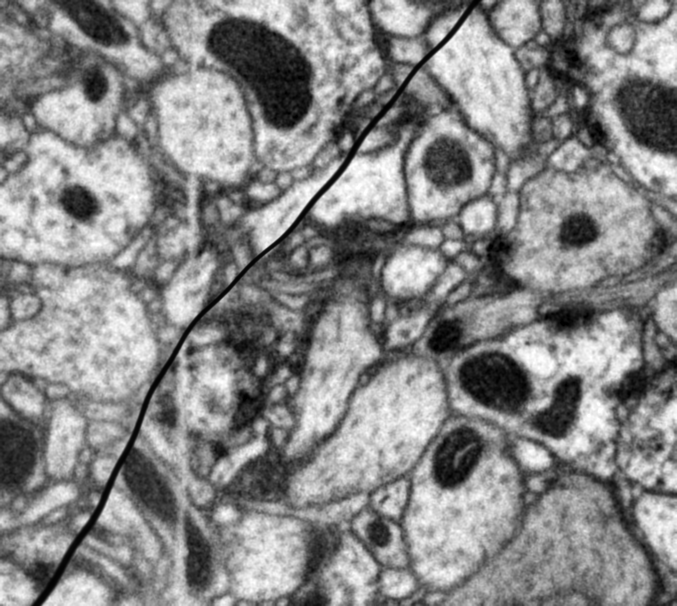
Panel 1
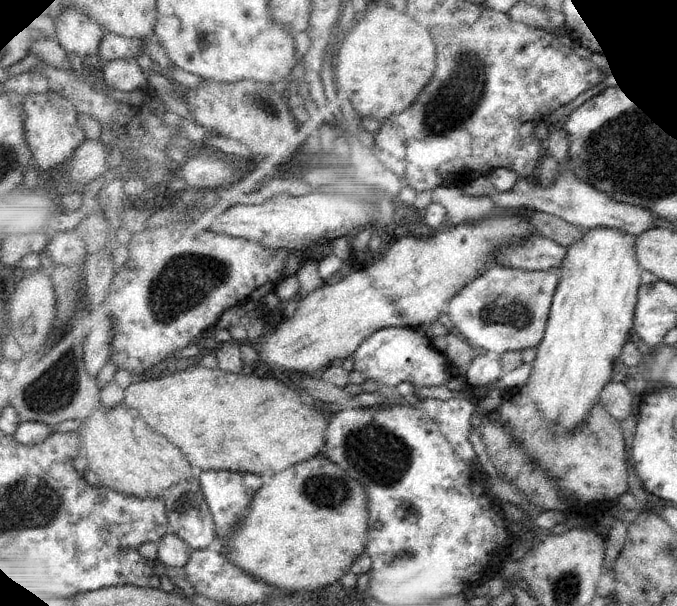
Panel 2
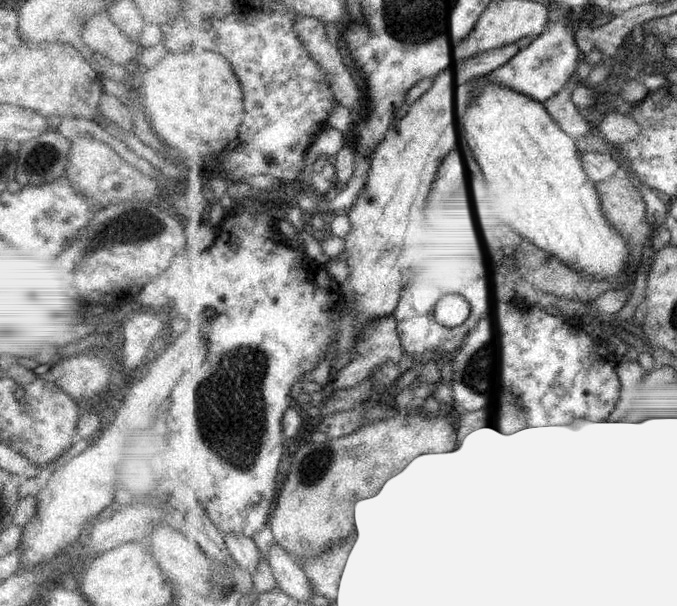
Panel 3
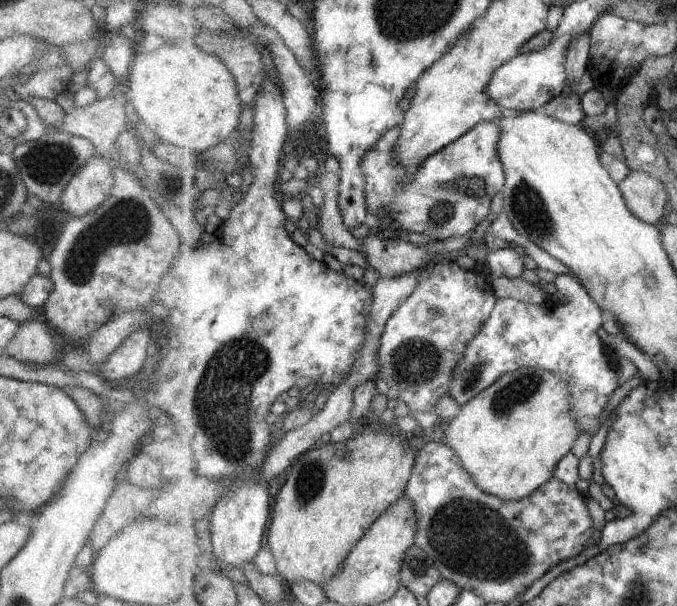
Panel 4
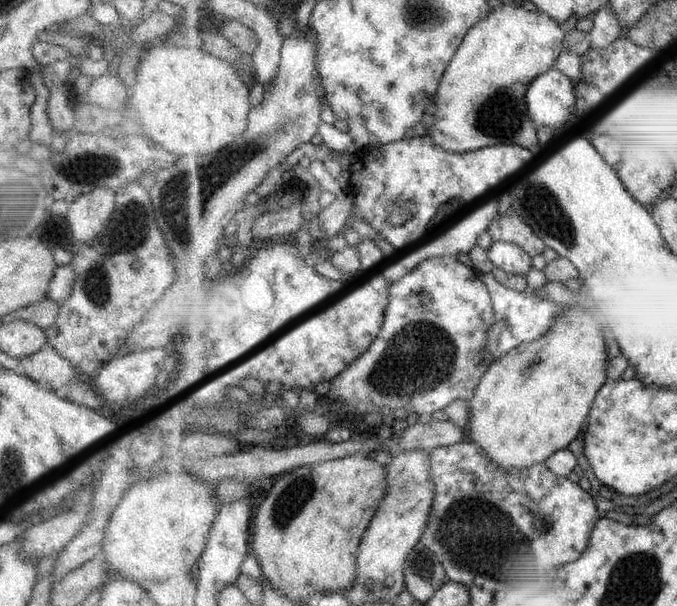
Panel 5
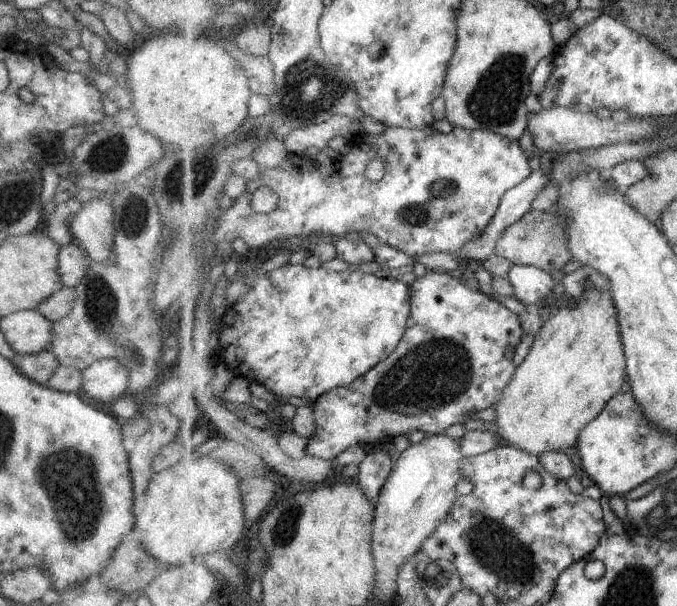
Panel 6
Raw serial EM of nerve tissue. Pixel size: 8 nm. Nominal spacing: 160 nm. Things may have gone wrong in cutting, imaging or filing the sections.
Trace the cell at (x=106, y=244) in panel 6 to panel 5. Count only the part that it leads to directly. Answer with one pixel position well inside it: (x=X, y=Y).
(x=87, y=217)

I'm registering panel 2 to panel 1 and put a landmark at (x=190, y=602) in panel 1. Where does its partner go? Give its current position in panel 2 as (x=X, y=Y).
(x=17, y=396)

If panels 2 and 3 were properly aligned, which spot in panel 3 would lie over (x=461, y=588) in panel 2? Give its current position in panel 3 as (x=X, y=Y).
(x=620, y=401)

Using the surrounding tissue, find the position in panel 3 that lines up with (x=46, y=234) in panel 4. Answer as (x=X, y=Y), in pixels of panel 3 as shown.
(x=49, y=234)

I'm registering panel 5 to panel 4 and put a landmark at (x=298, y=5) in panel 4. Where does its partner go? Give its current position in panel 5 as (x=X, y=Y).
(x=301, y=10)

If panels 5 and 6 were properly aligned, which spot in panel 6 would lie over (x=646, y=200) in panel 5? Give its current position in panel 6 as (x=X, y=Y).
(x=657, y=215)

